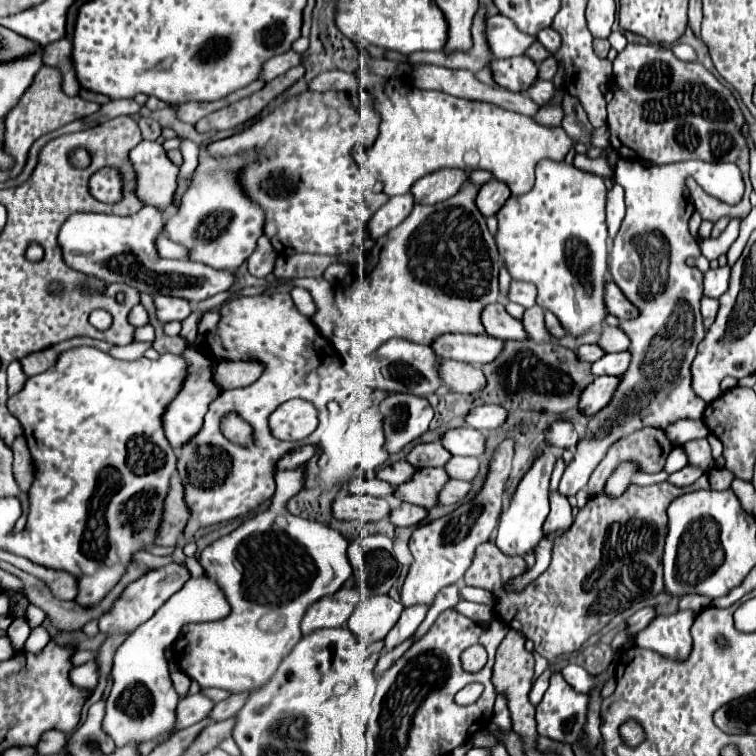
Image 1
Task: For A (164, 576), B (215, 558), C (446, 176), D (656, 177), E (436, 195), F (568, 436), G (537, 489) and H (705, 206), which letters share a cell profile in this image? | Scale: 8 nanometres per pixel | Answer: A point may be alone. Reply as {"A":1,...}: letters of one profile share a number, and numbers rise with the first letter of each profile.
{"A":1,"B":2,"C":3,"D":4,"E":3,"F":5,"G":6,"H":7}

